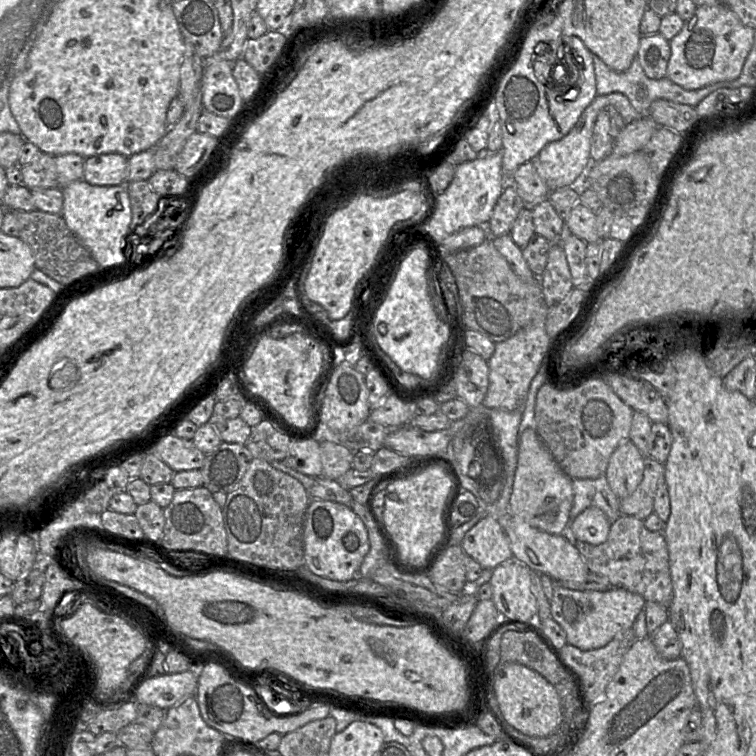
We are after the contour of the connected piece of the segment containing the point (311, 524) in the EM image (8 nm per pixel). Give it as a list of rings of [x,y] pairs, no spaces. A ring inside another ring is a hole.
[[[311,500],[304,515],[304,565],[312,573],[334,581],[349,581],[358,576],[369,550],[367,528],[350,507],[327,500]]]

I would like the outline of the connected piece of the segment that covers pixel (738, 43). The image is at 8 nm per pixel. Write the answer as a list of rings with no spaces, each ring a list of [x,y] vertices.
[[[724,4],[697,7],[692,18],[684,21],[682,30],[669,41],[671,55],[666,78],[686,90],[736,79],[754,43],[754,32]]]

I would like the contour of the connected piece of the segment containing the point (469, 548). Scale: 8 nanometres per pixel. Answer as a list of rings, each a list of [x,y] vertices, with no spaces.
[[[486,515],[464,536],[461,547],[467,556],[476,560],[483,569],[494,569],[513,558],[503,521]]]

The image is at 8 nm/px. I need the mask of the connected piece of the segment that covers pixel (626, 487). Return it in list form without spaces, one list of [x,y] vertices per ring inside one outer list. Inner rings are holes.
[[[627,439],[610,456],[606,479],[619,499],[631,495],[643,479],[645,456]]]

